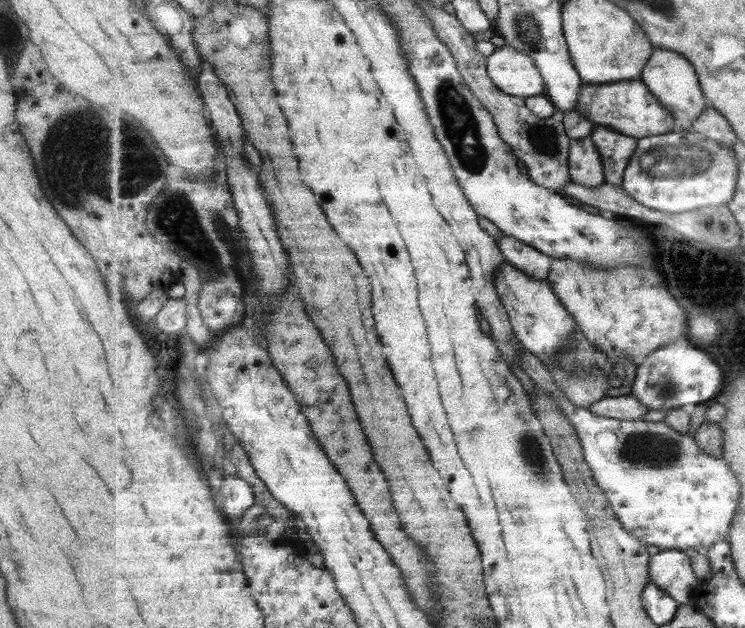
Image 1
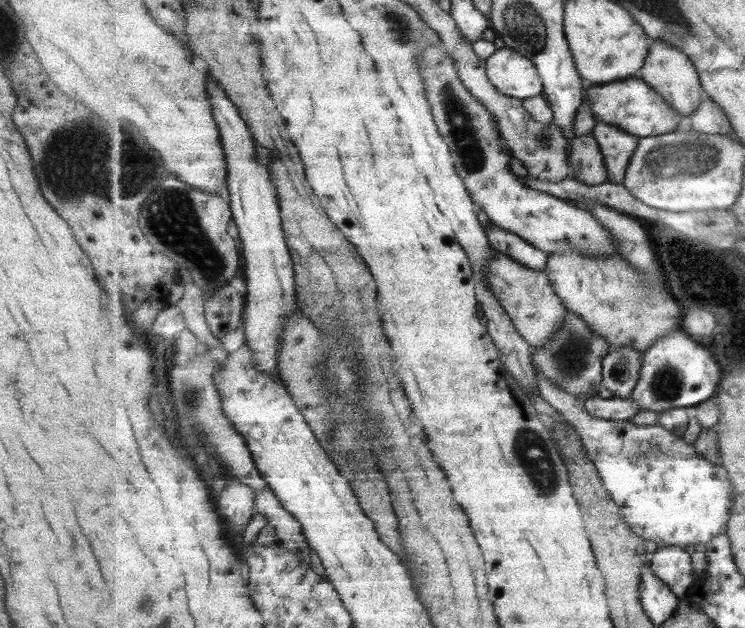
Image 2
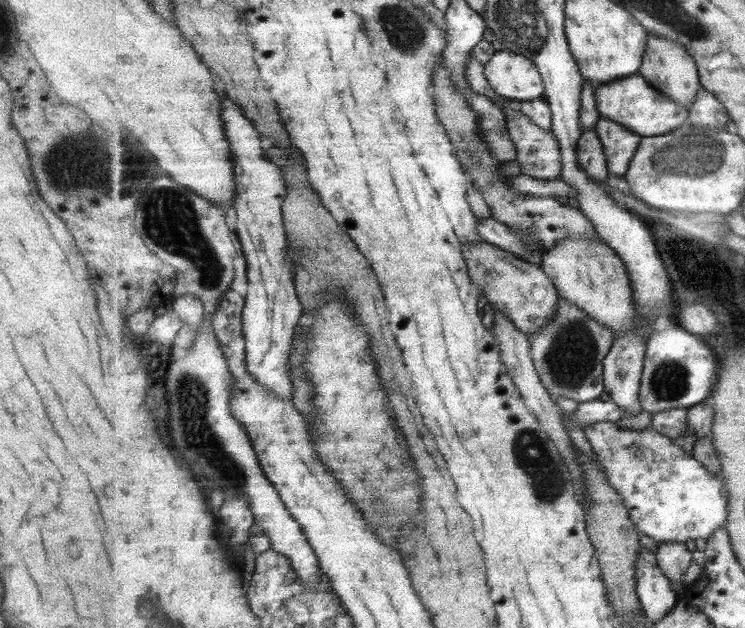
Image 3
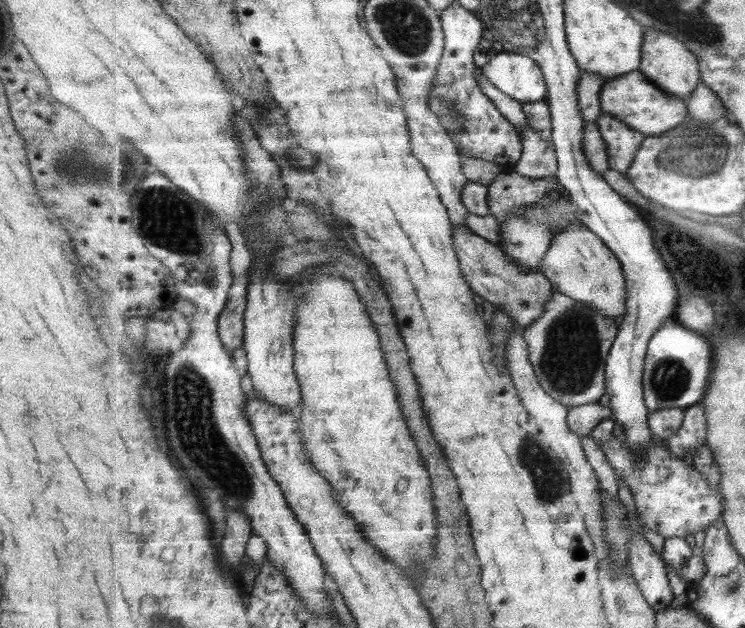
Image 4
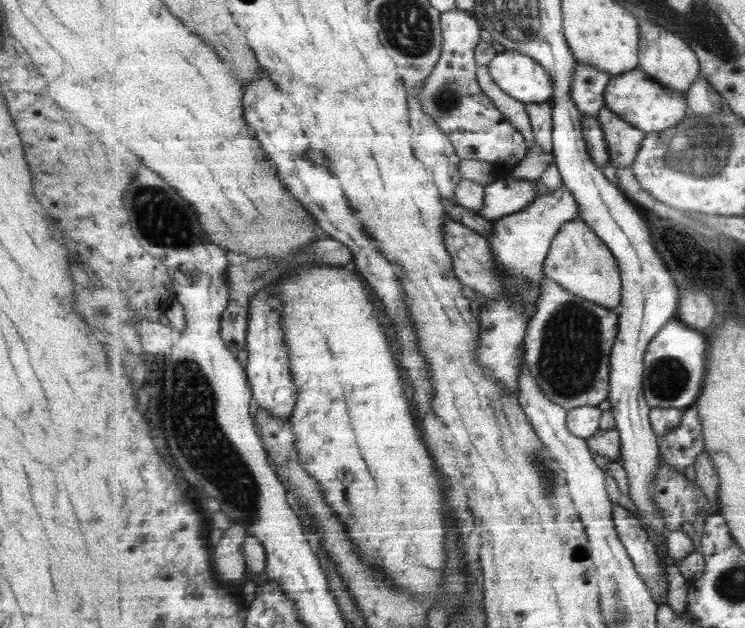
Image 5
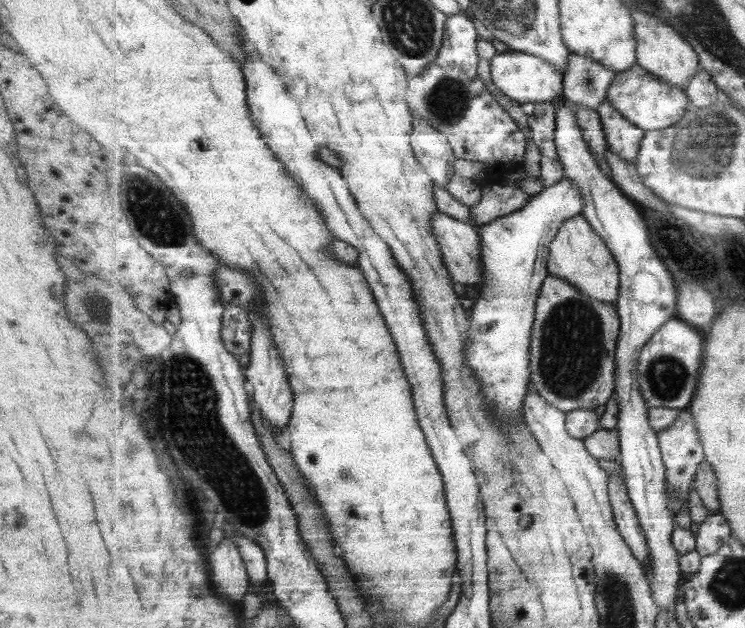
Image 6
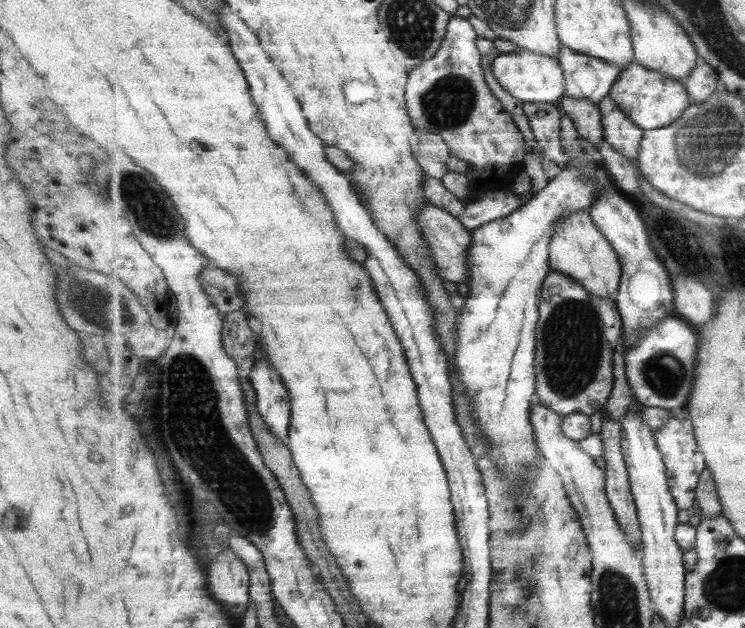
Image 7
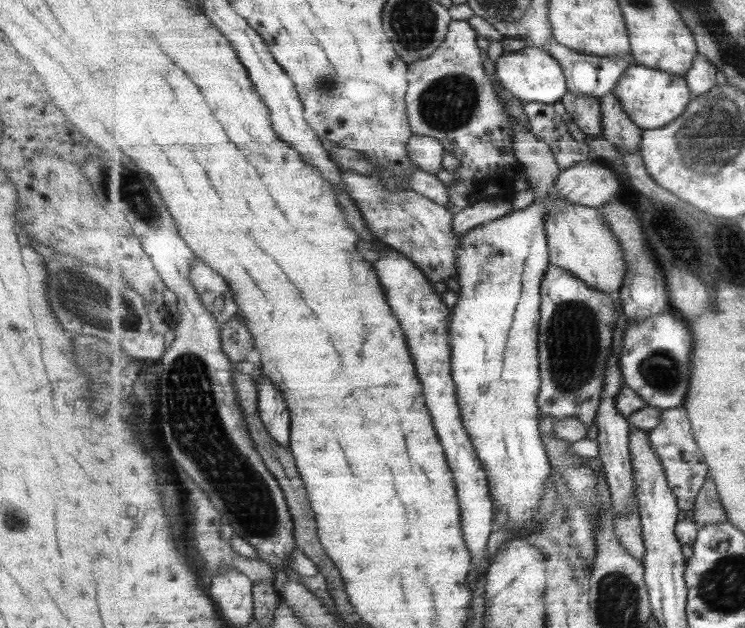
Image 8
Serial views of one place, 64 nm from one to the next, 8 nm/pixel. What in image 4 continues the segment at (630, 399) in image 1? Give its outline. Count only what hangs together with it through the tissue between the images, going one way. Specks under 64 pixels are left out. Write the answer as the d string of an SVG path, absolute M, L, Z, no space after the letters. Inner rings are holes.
M599 402L583 406L570 407L568 426L579 436L590 436L597 426L605 420L614 421L613 406L602 406Z

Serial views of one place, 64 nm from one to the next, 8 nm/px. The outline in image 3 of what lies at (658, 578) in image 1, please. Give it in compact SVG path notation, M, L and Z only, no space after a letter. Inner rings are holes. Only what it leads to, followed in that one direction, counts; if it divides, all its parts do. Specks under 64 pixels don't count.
M669 541L660 543L657 554L658 566L671 579L671 584L681 584L682 597L685 596L689 584L685 583L684 576L687 568L691 566L693 560L693 551L689 550L685 543Z

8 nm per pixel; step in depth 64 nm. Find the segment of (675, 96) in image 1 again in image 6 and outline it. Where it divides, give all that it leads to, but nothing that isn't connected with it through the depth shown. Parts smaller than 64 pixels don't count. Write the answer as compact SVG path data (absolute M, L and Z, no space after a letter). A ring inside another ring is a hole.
M633 10L635 18L635 38L637 38L638 63L647 71L666 80L671 85L686 89L690 81L699 73L701 62L694 46L677 29L663 20L653 18L645 12Z

